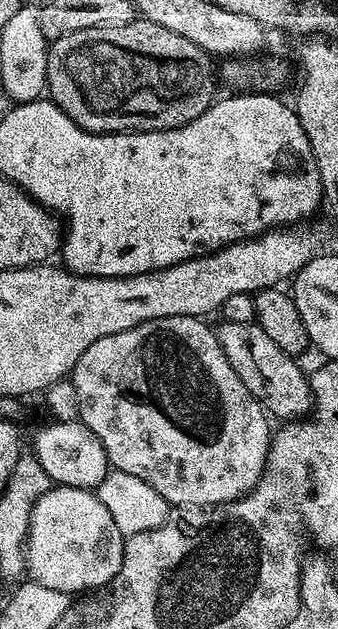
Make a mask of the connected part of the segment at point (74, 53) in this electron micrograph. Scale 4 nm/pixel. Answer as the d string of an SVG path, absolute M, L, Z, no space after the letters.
M136 19L121 26L73 31L73 35L50 42L46 92L77 127L90 133L152 133L158 129L180 129L215 104L217 65L214 63L197 43L189 43L189 39L177 35L177 31L169 31L146 19Z

